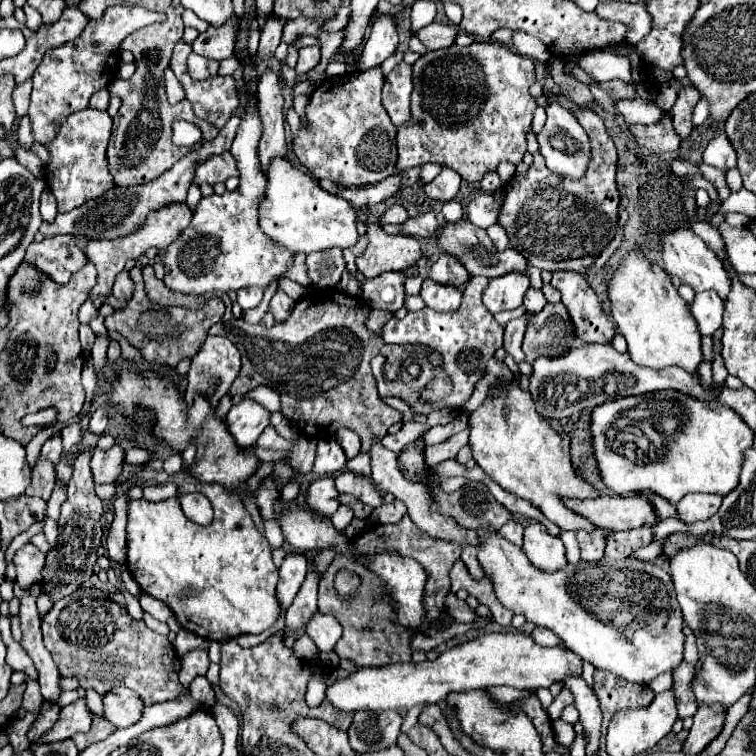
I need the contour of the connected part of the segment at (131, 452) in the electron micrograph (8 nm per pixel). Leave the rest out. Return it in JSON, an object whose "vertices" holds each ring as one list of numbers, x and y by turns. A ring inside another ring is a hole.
{"vertices":[[132,447,126,451,126,463,130,463,130,465,144,465,152,457,154,457,154,453,148,449,142,449,142,447]]}

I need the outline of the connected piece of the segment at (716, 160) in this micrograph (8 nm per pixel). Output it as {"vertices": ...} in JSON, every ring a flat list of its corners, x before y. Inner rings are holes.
{"vertices":[[720,135,708,143,708,147,704,149,704,163,722,171,730,171,736,167,736,151,732,149,726,135]]}

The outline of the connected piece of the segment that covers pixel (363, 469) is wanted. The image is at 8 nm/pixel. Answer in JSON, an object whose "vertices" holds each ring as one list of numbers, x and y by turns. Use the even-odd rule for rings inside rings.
{"vertices":[[359,453,355,458,350,459,346,463,346,468,357,468,357,470,350,470,354,473,361,474,364,476,371,475,370,456,368,453],[353,460,357,462,353,462],[352,461,352,462,349,462]]}

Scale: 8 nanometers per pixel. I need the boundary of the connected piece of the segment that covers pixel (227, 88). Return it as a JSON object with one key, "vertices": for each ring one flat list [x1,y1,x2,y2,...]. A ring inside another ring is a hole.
{"vertices":[[178,41,172,51,170,67,182,83,186,97,190,97,195,115,214,125,224,125,240,107,236,81,234,77,212,77,208,81,194,81,186,71,186,57,190,55,190,51,190,45]]}

